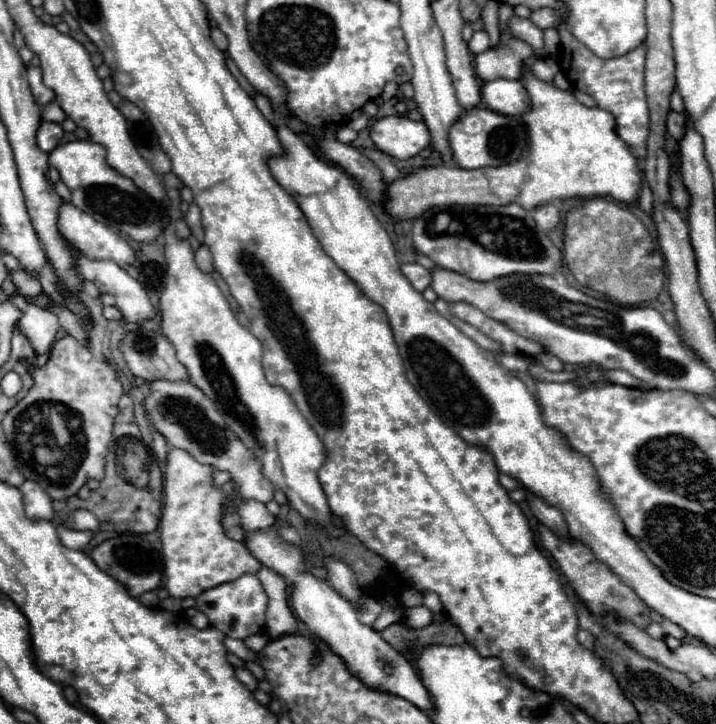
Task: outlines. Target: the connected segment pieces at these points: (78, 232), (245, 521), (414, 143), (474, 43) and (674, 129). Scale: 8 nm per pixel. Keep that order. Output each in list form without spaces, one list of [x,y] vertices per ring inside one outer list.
[[[71,203],[59,205],[57,227],[69,243],[79,247],[91,259],[115,259],[121,267],[135,261],[133,249],[125,239]]]
[[[247,501],[247,503],[239,503],[237,507],[239,515],[241,515],[241,525],[249,531],[253,529],[263,529],[263,527],[269,527],[275,517],[265,509],[263,503],[259,501]]]
[[[399,115],[375,119],[369,131],[373,145],[395,159],[409,159],[417,155],[429,145],[431,139],[423,121],[411,121]]]
[[[477,31],[473,37],[471,37],[471,41],[469,41],[469,51],[471,53],[483,53],[483,51],[487,51],[489,49],[489,35],[485,33],[485,31]]]
[[[669,111],[667,115],[667,131],[671,137],[675,137],[677,141],[683,137],[685,133],[685,115],[677,113],[677,111]]]

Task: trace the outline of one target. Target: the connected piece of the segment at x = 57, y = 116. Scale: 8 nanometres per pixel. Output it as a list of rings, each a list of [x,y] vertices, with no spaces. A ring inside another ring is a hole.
[[[51,101],[51,103],[43,109],[43,121],[63,123],[63,119],[65,119],[65,113],[63,113],[63,109],[61,109],[55,101]]]

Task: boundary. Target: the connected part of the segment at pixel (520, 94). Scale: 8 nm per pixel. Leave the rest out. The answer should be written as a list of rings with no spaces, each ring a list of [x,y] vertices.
[[[495,79],[483,85],[481,97],[489,109],[501,115],[521,115],[529,107],[527,91],[521,81]]]

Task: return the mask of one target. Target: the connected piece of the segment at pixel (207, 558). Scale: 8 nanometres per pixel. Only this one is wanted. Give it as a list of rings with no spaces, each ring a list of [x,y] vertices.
[[[171,449],[165,465],[163,483],[163,515],[161,515],[161,543],[165,559],[165,587],[171,597],[195,597],[207,587],[227,583],[245,573],[257,573],[261,563],[239,541],[229,539],[221,527],[221,513],[229,507],[227,495],[231,483],[213,487],[213,469],[195,463],[187,451]]]

